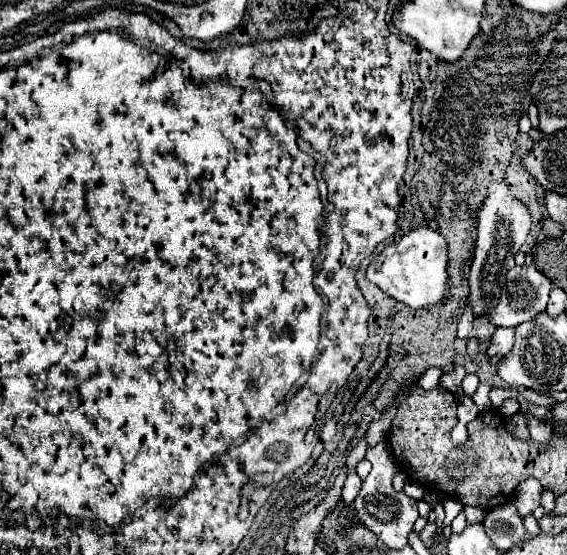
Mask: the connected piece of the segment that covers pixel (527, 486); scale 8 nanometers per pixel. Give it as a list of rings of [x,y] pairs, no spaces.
[[[538,479],[522,481],[514,495],[514,505],[518,507],[518,513],[522,517],[530,515],[540,505],[540,495],[542,495],[542,483]]]

